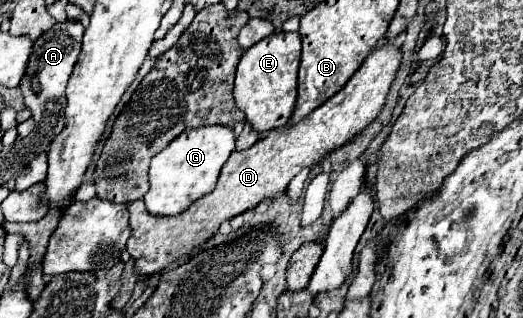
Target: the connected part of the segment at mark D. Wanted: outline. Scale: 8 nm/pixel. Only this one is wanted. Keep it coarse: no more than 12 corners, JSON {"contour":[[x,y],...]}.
{"contour":[[401,47],[345,89],[233,151],[207,197],[173,217],[129,203],[127,251],[149,279],[223,221],[273,201],[381,113]]}

